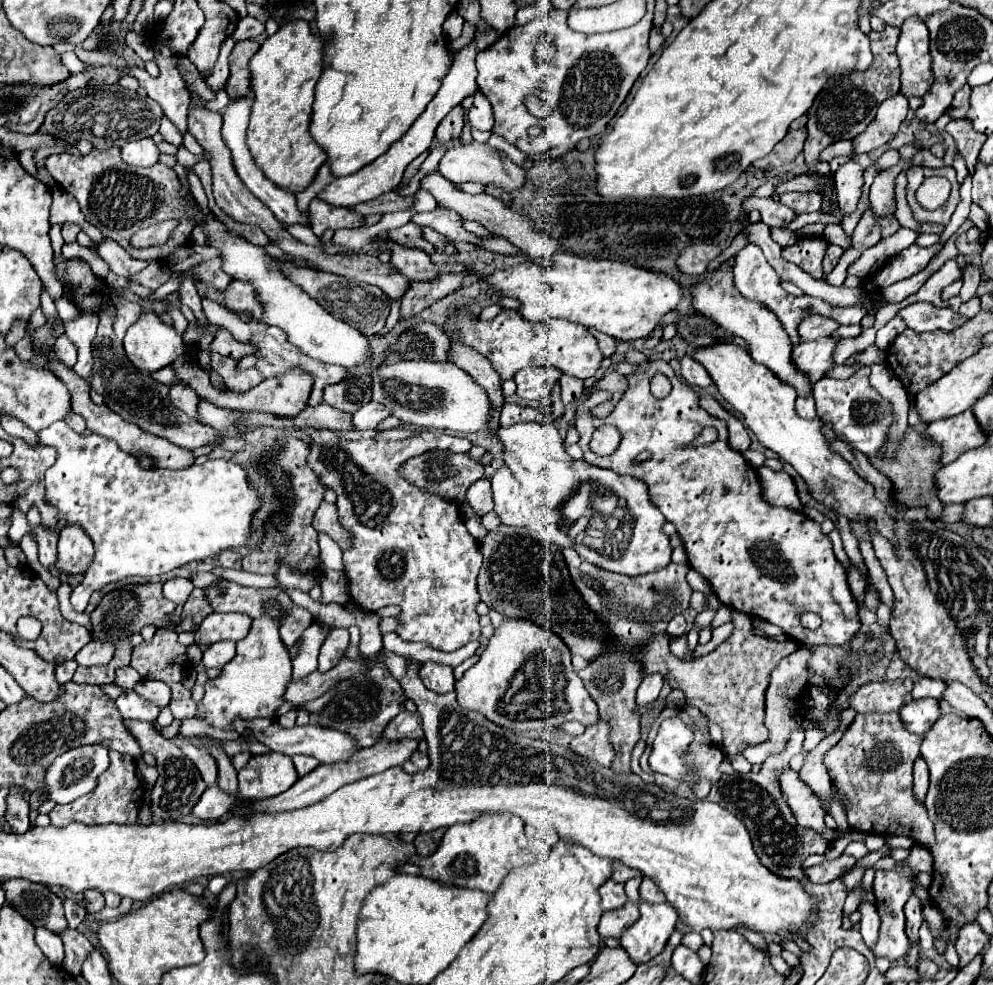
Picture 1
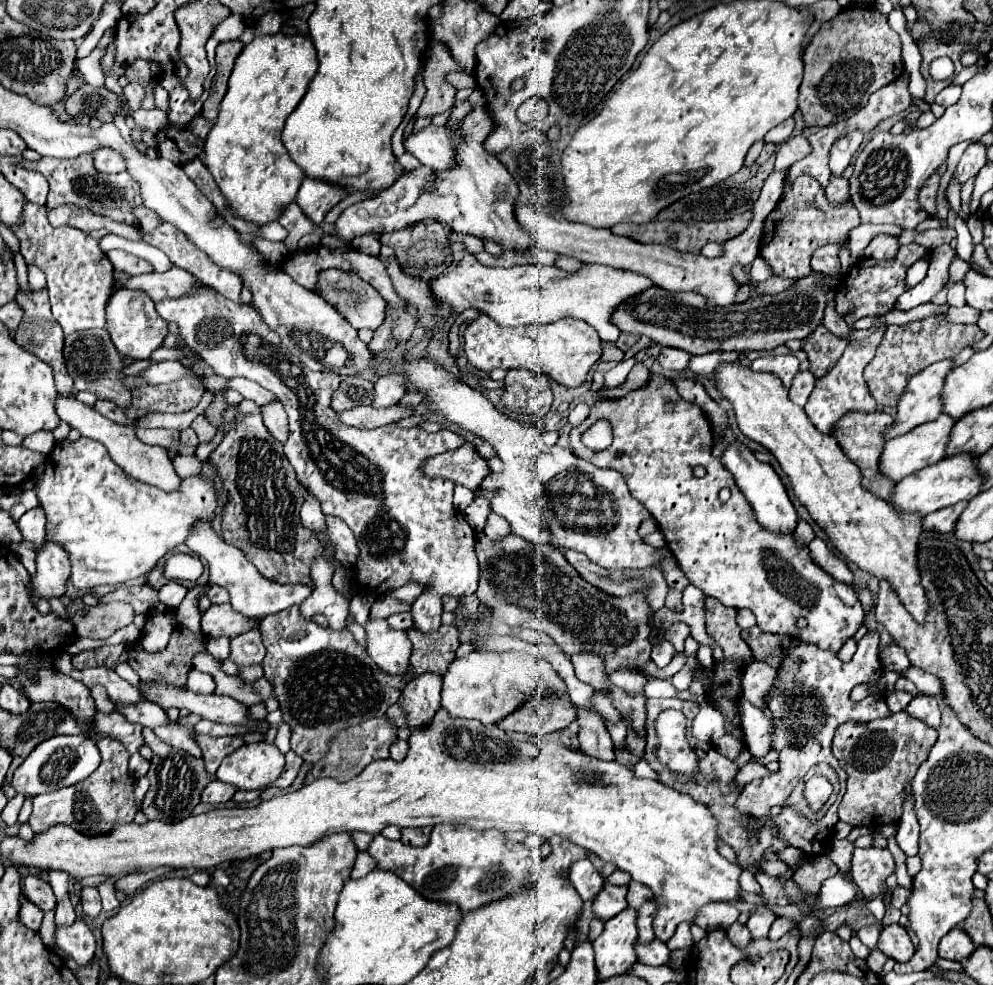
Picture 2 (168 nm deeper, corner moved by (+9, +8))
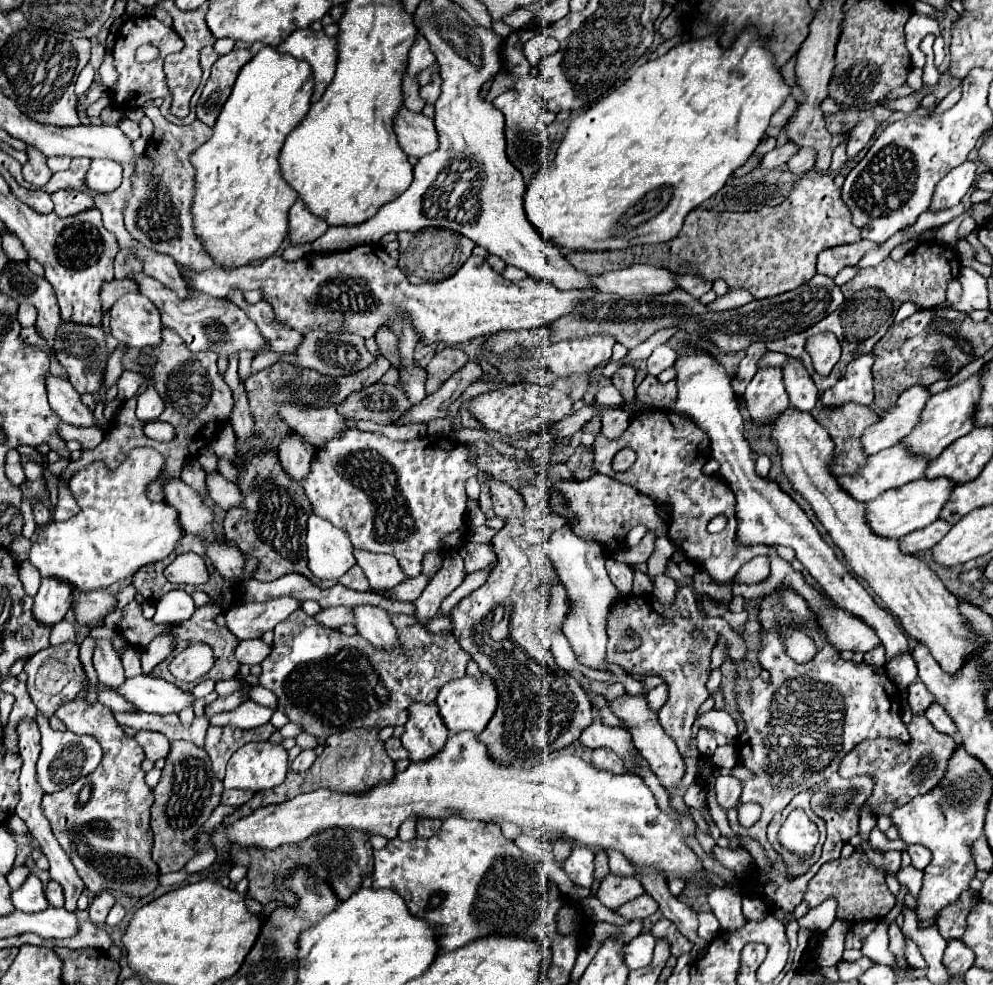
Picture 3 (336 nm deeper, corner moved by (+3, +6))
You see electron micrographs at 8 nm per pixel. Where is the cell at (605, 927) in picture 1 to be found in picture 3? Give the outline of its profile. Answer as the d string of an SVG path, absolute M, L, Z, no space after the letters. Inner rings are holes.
M608 875L600 887L596 897L600 899L602 905L606 905L608 909L616 909L632 899L636 899L638 895L642 895L644 889L640 885L640 881L636 877L618 877L618 875Z

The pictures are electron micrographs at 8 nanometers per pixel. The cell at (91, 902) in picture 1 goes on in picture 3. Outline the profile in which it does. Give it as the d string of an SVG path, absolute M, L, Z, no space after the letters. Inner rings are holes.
M104 891L104 893L96 895L94 901L92 901L92 905L90 905L90 909L88 909L90 921L92 921L92 923L98 923L98 925L104 925L106 915L108 915L108 911L114 907L114 903L116 903L116 897L114 897L112 893L106 893L106 891Z

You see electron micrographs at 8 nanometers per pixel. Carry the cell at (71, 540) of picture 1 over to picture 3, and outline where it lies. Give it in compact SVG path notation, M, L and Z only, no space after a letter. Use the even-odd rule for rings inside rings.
M42 579L40 591L34 597L32 615L38 623L46 627L54 627L60 623L66 615L66 611L72 607L74 601L74 589L58 579Z

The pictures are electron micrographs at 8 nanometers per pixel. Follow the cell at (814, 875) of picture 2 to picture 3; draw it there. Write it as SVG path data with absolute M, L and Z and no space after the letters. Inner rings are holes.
M856 851L848 859L840 857L836 861L824 863L820 867L820 871L814 875L814 879L810 881L808 891L804 895L804 901L810 903L810 907L816 907L830 897L834 897L836 903L838 903L836 917L844 919L848 923L882 919L894 907L894 895L888 891L888 887L884 883L884 873L880 873L880 869L874 869L866 861L866 853L862 853L862 851Z

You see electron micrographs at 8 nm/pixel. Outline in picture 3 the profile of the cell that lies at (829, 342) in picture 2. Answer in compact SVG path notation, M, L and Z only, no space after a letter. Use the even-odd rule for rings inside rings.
M924 241L900 261L884 259L876 267L860 269L854 279L850 279L848 283L844 283L840 287L842 293L844 293L844 303L834 313L830 313L830 317L825 317L820 323L816 323L806 331L782 337L782 341L780 339L778 341L768 341L766 348L769 351L786 353L790 357L798 357L804 363L804 367L808 369L810 377L814 379L814 385L818 387L818 391L824 393L826 389L836 385L836 381L842 377L842 373L846 373L846 365L850 361L854 361L854 357L870 353L872 347L884 337L884 333L894 323L894 313L904 303L904 297L914 301L914 305L918 305L918 309L940 307L940 305L946 303L946 285L948 285L948 281L956 279L958 273L960 273L960 259L958 259L958 253L956 253L954 247L944 247L936 241ZM822 331L832 331L842 343L842 357L840 357L840 361L836 363L834 371L828 377L818 377L814 373L810 357L804 349L804 341L810 335L816 335L816 333L822 333Z

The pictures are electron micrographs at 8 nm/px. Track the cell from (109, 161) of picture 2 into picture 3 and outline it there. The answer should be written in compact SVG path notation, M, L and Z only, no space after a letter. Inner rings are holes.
M92 161L86 173L86 187L90 191L114 191L122 181L122 167L116 161Z

